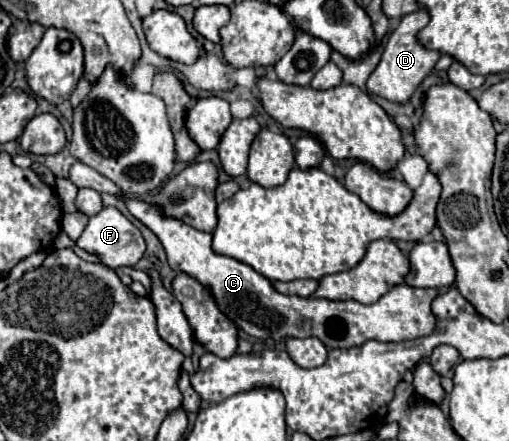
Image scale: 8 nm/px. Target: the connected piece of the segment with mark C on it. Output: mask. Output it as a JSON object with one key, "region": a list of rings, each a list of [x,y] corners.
{"region":[[[127,199],[127,209],[131,211],[133,217],[137,217],[143,225],[147,225],[163,243],[165,251],[167,251],[167,259],[169,265],[175,271],[183,271],[189,273],[191,277],[195,277],[197,281],[201,281],[203,285],[211,287],[219,309],[231,319],[235,321],[235,325],[239,329],[243,329],[247,335],[257,337],[257,339],[287,339],[287,337],[317,337],[319,341],[323,341],[323,345],[327,349],[335,349],[335,347],[355,347],[355,345],[363,345],[365,341],[383,341],[383,343],[399,343],[399,341],[407,341],[407,339],[417,339],[417,337],[425,337],[433,331],[435,327],[435,315],[431,313],[431,301],[435,299],[437,291],[435,289],[417,289],[417,287],[409,287],[405,283],[391,287],[377,303],[371,305],[363,305],[359,301],[329,301],[329,299],[305,299],[305,297],[295,297],[295,295],[281,295],[273,289],[271,281],[265,279],[263,275],[259,275],[255,269],[251,269],[249,265],[235,261],[231,257],[223,257],[217,255],[211,249],[211,235],[197,231],[189,225],[185,225],[183,221],[177,219],[167,219],[159,213],[159,209],[155,205],[149,205],[147,201],[141,199]]]}

